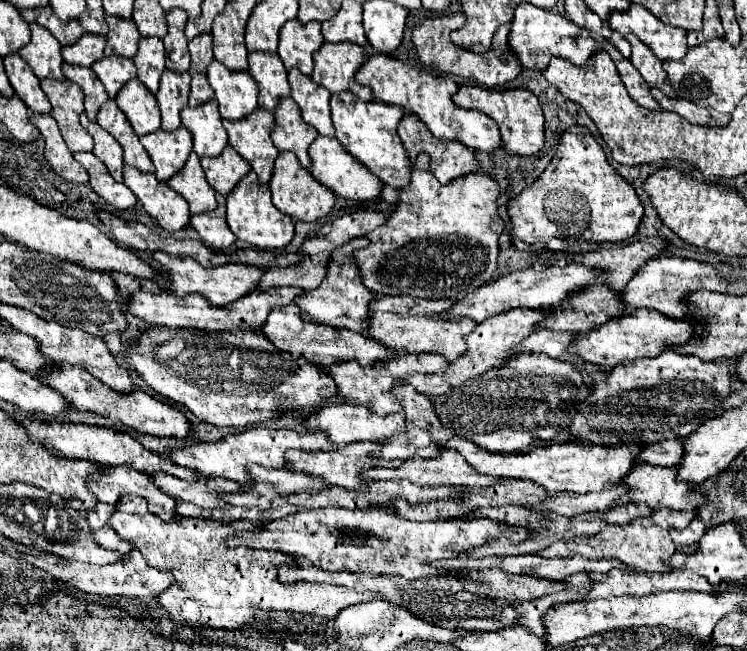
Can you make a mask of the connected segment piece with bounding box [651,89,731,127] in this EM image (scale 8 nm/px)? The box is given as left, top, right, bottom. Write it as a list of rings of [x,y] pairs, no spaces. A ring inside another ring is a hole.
[[[651,89],[653,97],[659,101],[659,105],[665,109],[665,111],[673,111],[681,117],[685,117],[689,123],[693,125],[707,125],[707,127],[725,127],[729,125],[731,121],[731,115],[723,115],[723,113],[717,113],[713,109],[701,109],[685,99],[671,99],[667,95],[663,95],[661,91],[657,89]]]

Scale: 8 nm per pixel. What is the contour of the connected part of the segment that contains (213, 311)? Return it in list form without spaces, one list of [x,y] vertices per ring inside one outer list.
[[[271,287],[267,291],[251,291],[249,295],[223,305],[215,307],[211,305],[203,295],[185,295],[177,297],[173,293],[147,293],[147,291],[135,291],[129,297],[127,311],[139,319],[143,319],[149,325],[165,325],[165,327],[187,327],[187,329],[203,329],[203,331],[225,331],[225,329],[257,329],[261,323],[265,323],[267,315],[279,307],[289,305],[301,289],[297,287]]]

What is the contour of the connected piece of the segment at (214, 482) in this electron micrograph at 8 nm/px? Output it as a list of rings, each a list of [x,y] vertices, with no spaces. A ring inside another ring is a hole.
[[[155,473],[151,475],[151,479],[155,485],[161,487],[161,491],[173,493],[177,499],[193,503],[203,509],[219,507],[219,493],[233,493],[241,489],[241,485],[229,483],[227,479],[199,479],[199,481],[187,483],[167,473]]]

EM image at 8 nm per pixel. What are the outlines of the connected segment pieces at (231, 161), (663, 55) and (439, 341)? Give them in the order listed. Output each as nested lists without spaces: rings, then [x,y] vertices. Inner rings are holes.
[[[229,145],[223,149],[219,157],[203,157],[201,165],[209,185],[223,197],[229,195],[229,191],[233,191],[233,187],[251,171],[249,161],[245,161]]]
[[[631,5],[627,13],[613,13],[609,27],[623,37],[627,33],[637,35],[659,59],[681,59],[687,53],[687,31],[661,23],[653,13],[641,5]]]
[[[371,313],[367,317],[367,337],[375,339],[383,347],[387,347],[391,353],[437,353],[443,355],[447,361],[457,359],[465,353],[465,335],[473,331],[477,323],[471,319],[433,319],[427,315],[413,315],[413,317],[401,317],[395,313]]]

